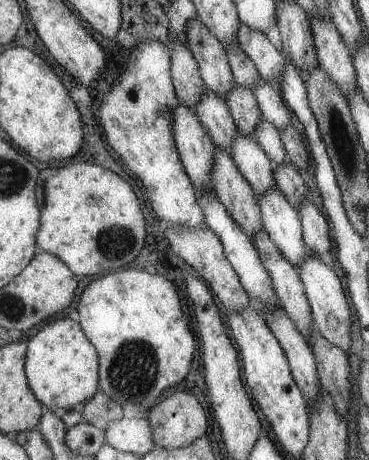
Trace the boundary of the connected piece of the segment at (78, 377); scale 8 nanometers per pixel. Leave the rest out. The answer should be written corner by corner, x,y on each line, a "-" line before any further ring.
57,318
39,328
26,344
25,376
33,396
45,410
60,414
80,409
99,390
98,354
78,322

